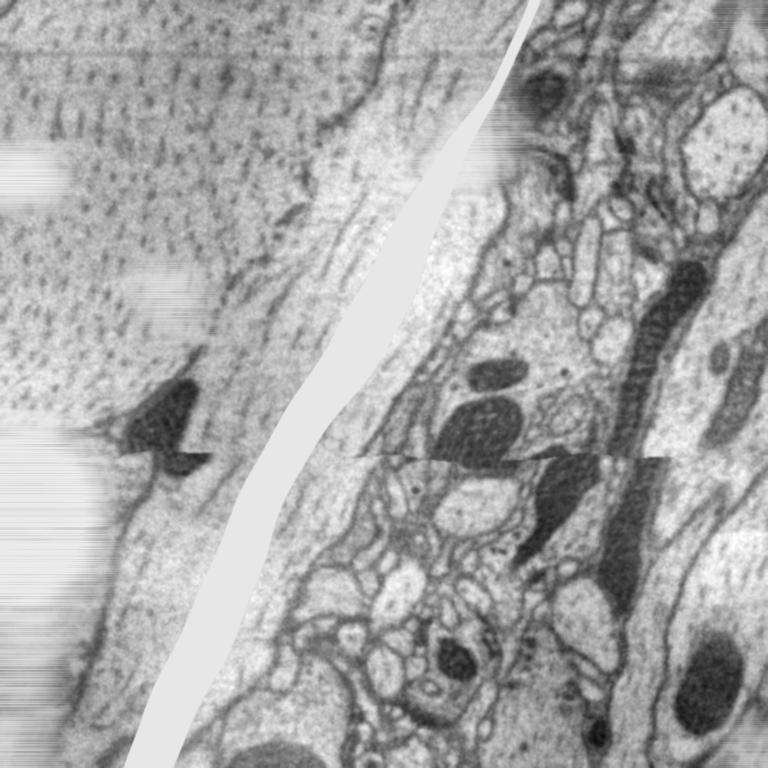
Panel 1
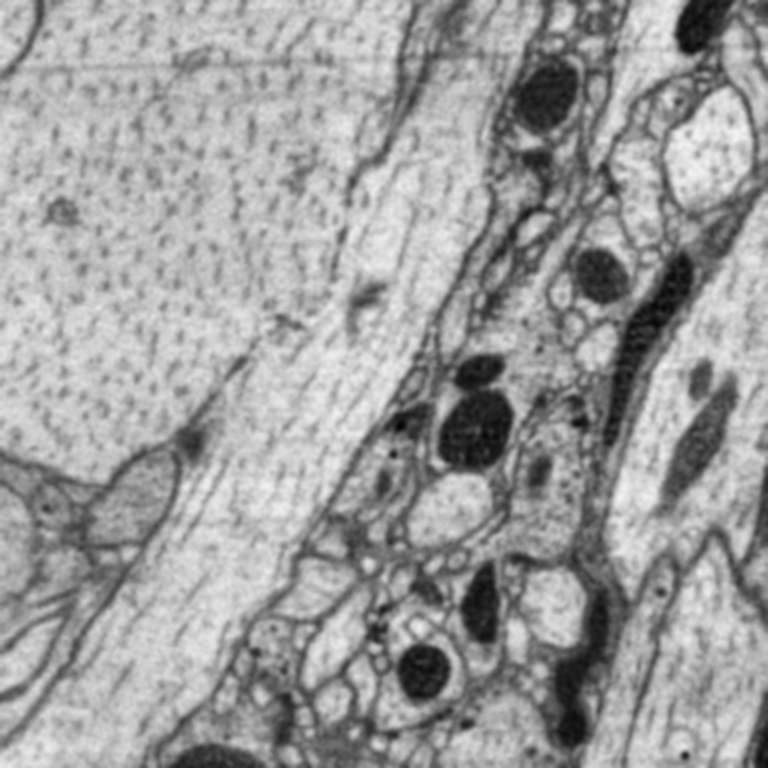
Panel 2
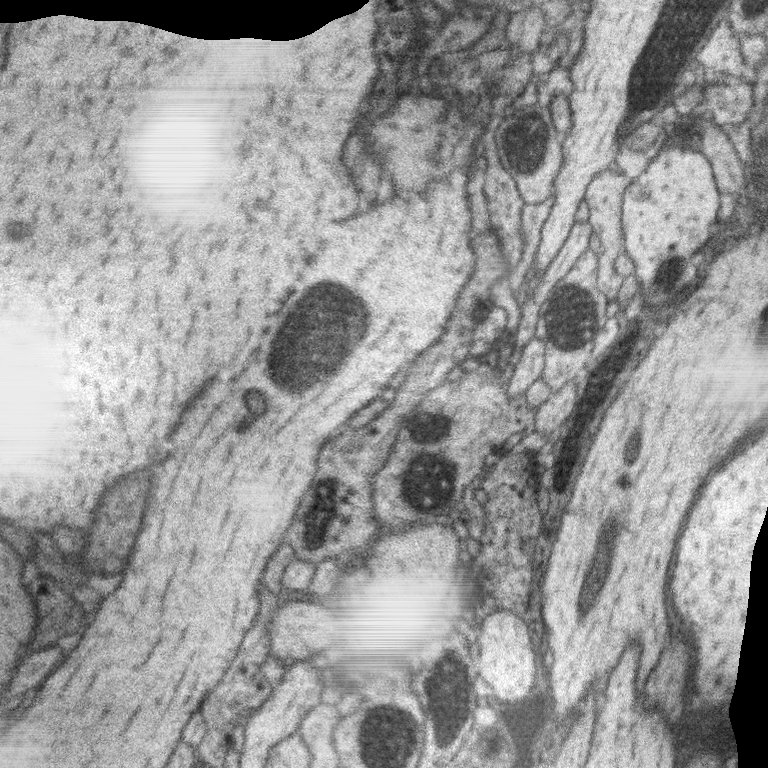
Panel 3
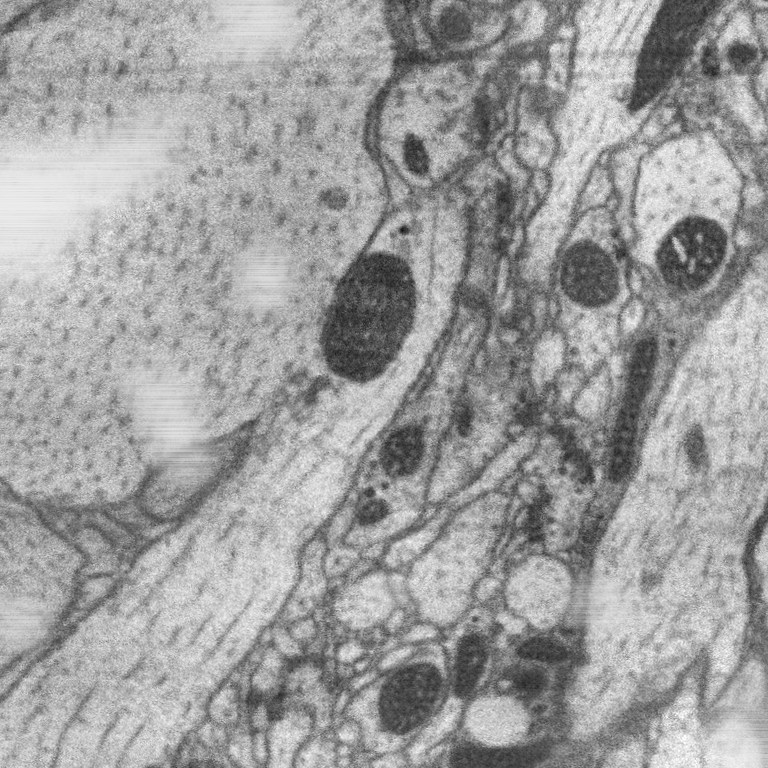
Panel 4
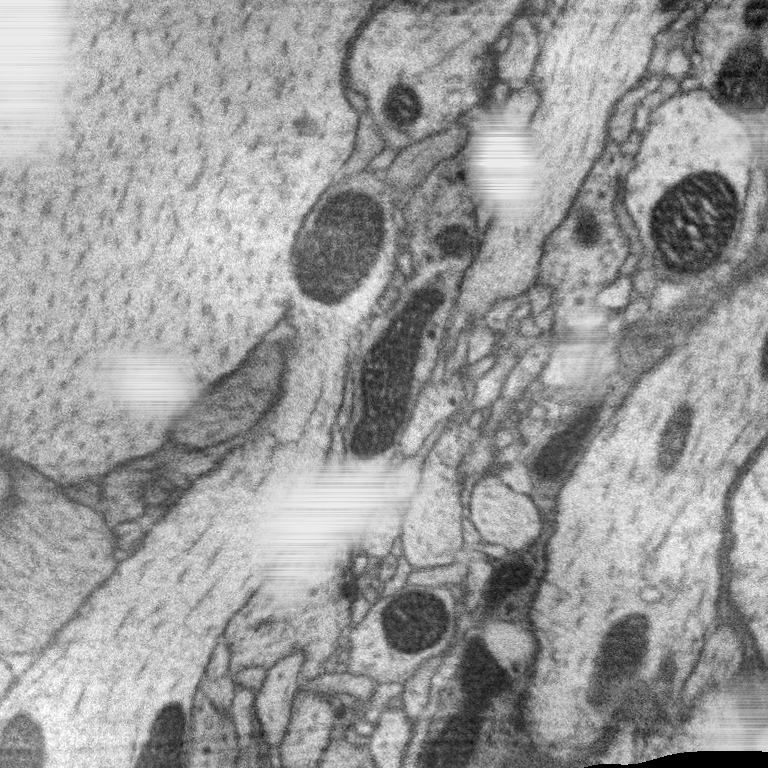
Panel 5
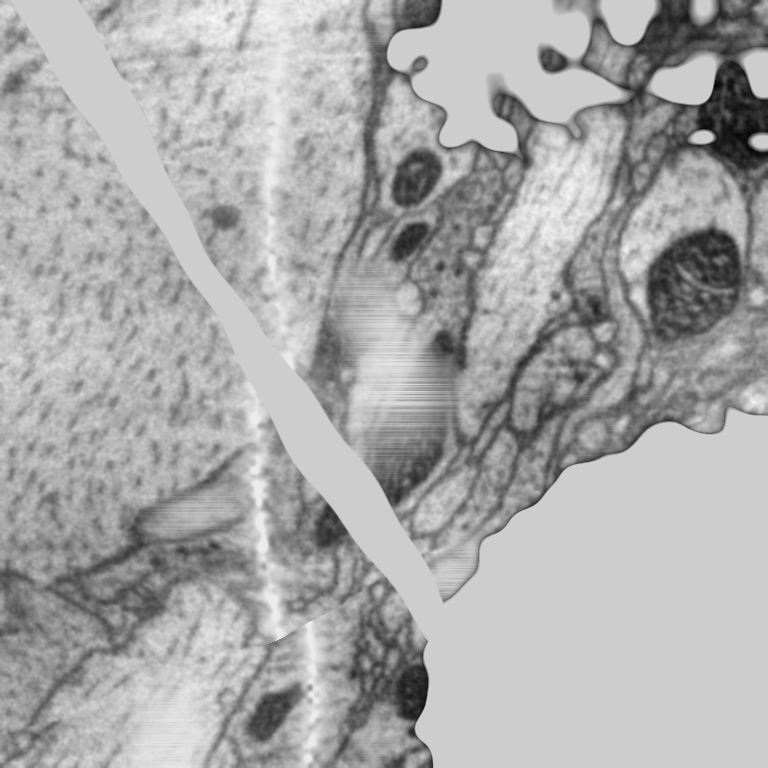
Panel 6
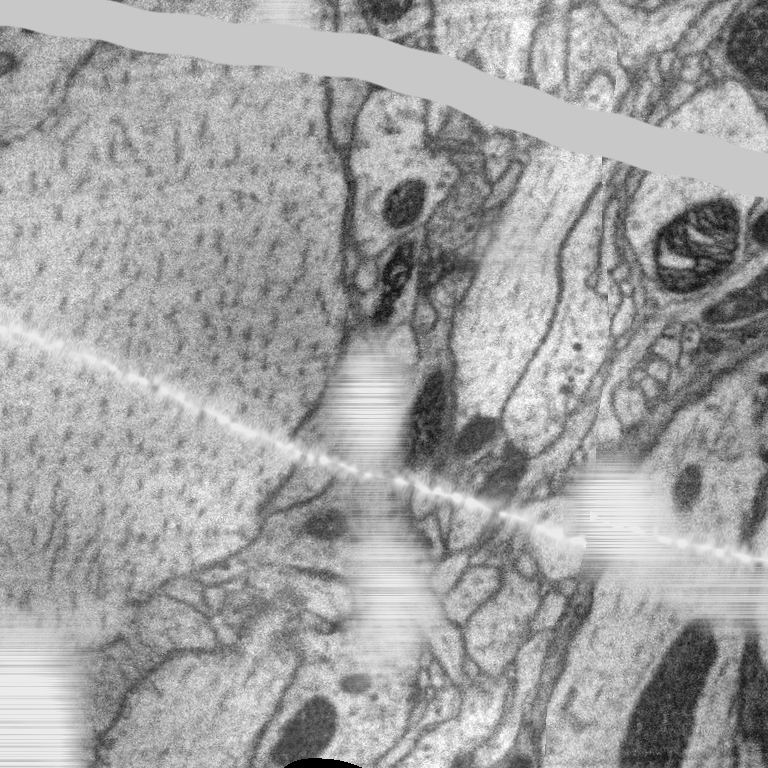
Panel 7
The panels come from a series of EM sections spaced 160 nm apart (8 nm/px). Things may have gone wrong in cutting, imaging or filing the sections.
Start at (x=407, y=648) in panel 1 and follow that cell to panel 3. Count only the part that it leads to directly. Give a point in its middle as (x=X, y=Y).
(x=317, y=731)

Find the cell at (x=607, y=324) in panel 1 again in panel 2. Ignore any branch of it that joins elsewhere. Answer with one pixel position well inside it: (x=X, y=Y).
(x=598, y=351)

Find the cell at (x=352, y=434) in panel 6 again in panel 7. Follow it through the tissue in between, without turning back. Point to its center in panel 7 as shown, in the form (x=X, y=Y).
(x=402, y=347)

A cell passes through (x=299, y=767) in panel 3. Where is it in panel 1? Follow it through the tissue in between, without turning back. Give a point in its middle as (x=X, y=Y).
(x=384, y=668)

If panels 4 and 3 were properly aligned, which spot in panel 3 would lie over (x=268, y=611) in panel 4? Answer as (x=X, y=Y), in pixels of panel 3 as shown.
(x=231, y=646)

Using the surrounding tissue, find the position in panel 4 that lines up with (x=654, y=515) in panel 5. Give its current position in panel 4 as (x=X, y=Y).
(x=670, y=580)

